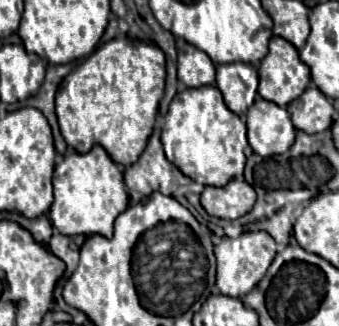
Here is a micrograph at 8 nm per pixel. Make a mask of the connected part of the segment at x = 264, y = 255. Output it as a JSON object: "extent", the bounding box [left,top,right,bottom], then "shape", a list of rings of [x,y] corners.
{"extent":[215,232,277,298],"shape":[[[243,232],[239,238],[223,238],[215,246],[216,286],[223,296],[243,298],[265,276],[271,260],[277,254],[277,244],[267,232]]]}

